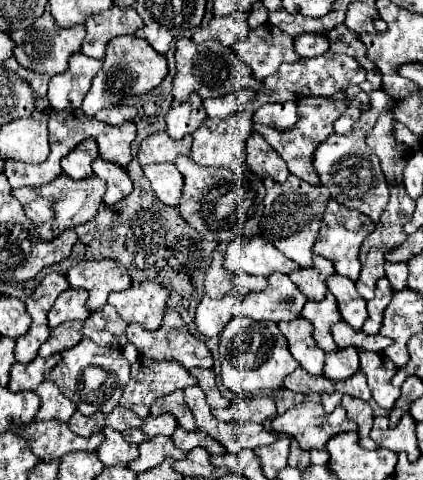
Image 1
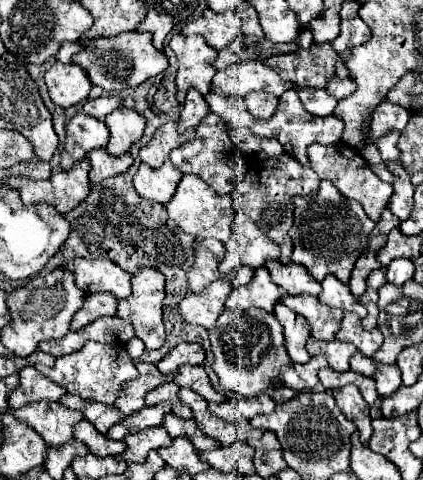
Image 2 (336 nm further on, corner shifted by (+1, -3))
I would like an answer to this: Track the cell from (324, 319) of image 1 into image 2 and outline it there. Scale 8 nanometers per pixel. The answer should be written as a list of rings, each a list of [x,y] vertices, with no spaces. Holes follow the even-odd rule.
[[[287,294],[281,298],[281,302],[287,308],[291,308],[293,312],[307,318],[307,322],[311,324],[311,334],[317,340],[333,340],[335,338],[335,332],[339,330],[339,324],[343,318],[343,310],[325,306],[315,296],[307,296],[307,294],[299,294],[299,296]]]

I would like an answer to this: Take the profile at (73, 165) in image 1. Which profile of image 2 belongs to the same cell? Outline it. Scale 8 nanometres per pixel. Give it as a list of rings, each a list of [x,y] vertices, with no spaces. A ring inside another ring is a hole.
[[[77,112],[69,120],[69,124],[65,126],[65,132],[67,132],[67,142],[61,152],[63,170],[67,170],[75,162],[83,160],[89,150],[103,148],[109,142],[107,126],[101,120],[97,120],[89,114],[83,114],[83,112]]]

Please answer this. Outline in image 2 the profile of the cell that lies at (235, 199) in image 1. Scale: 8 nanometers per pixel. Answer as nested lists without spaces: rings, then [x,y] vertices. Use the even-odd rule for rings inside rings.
[[[183,176],[177,190],[175,190],[175,194],[165,204],[165,208],[167,208],[169,216],[179,224],[179,228],[183,232],[191,234],[197,240],[215,238],[215,240],[225,244],[229,240],[229,236],[231,236],[231,224],[233,224],[233,216],[235,216],[235,210],[231,206],[231,196],[215,194],[197,176]]]

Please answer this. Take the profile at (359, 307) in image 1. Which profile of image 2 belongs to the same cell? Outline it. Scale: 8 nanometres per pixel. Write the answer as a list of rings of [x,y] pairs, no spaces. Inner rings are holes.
[[[327,276],[323,282],[323,292],[319,294],[319,300],[327,306],[333,306],[333,308],[341,308],[341,310],[349,310],[349,312],[355,312],[359,314],[361,318],[367,316],[367,310],[359,304],[359,300],[349,292],[349,286],[345,286],[343,282],[339,282],[335,276]]]

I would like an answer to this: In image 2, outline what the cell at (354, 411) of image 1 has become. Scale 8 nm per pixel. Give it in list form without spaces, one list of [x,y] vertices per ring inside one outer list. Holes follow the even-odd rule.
[[[347,384],[343,388],[337,388],[333,392],[337,408],[351,420],[359,434],[361,434],[361,444],[369,444],[371,438],[371,418],[369,418],[369,404],[363,400],[359,388],[355,384]]]

